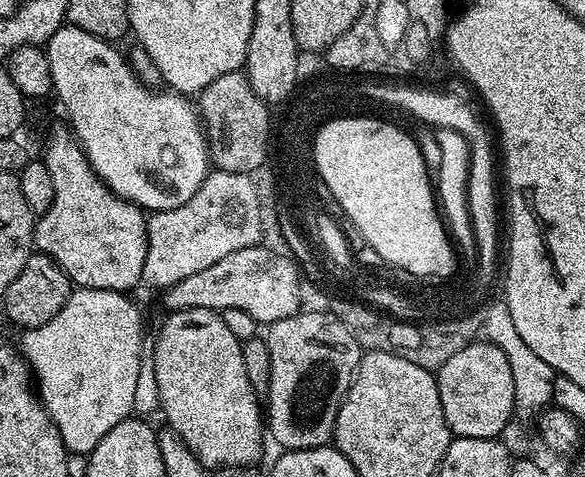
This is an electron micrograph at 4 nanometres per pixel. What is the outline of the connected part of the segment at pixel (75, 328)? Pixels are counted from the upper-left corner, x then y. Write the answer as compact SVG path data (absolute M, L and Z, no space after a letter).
M96 288L71 289L70 298L64 304L64 308L60 308L60 312L56 312L56 316L52 316L52 320L48 320L48 324L40 324L40 328L32 328L21 335L23 338L22 342L20 341L20 353L26 359L33 377L36 379L36 390L40 395L42 405L50 413L50 418L56 424L66 449L71 455L89 456L96 448L96 444L100 444L100 440L104 440L104 436L108 436L108 432L112 432L112 428L116 428L116 424L131 417L133 410L130 409L133 408L134 401L138 398L138 381L142 378L142 314L130 297L129 293L120 291L102 291Z

